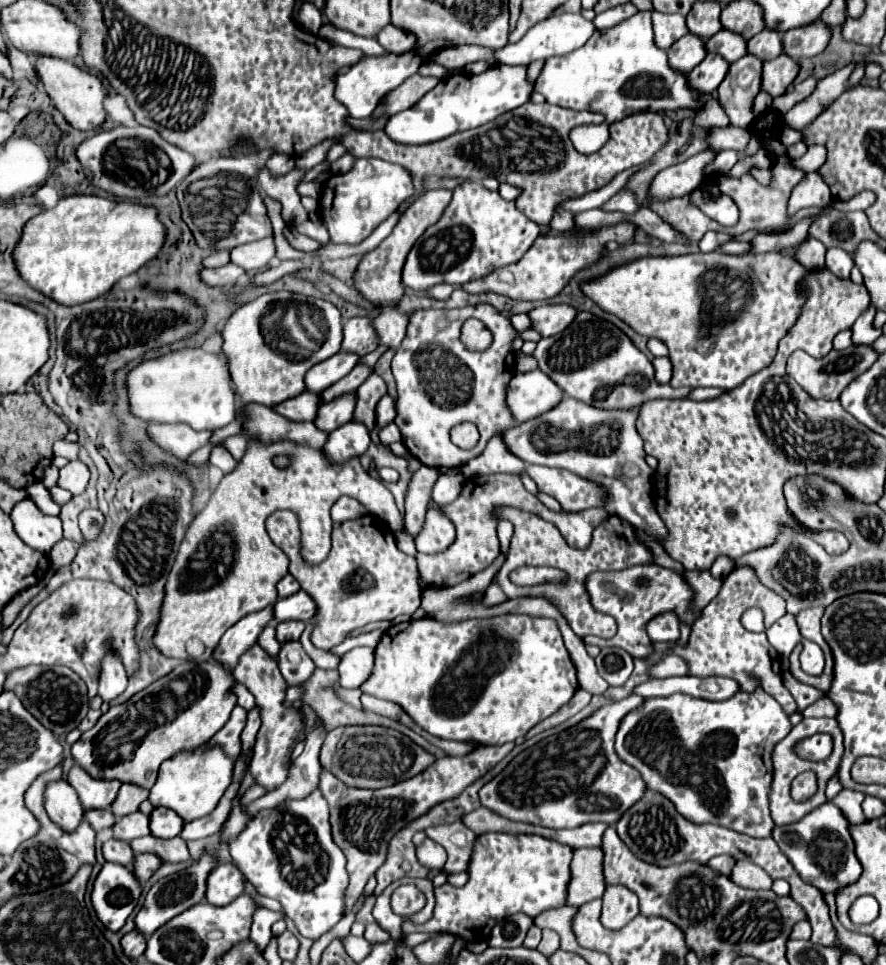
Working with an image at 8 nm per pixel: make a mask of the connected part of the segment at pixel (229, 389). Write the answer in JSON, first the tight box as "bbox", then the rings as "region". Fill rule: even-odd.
{"bbox":[125,348,235,430],"region":[[[201,348],[171,350],[163,356],[143,360],[129,370],[125,390],[129,412],[147,422],[183,422],[193,430],[217,430],[235,420],[235,394],[227,364]]]}

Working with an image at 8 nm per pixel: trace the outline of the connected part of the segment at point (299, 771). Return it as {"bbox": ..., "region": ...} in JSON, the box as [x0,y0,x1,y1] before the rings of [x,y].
{"bbox":[245,718,323,816],"region":[[[317,718],[311,730],[307,732],[305,738],[305,750],[299,758],[293,760],[291,764],[291,774],[289,778],[275,790],[267,792],[265,796],[257,798],[251,802],[245,812],[249,816],[255,816],[263,808],[275,808],[283,804],[289,798],[305,798],[309,792],[313,792],[319,786],[319,750],[323,744],[323,722]]]}

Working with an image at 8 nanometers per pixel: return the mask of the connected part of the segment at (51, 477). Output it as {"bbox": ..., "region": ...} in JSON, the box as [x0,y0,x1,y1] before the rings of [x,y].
{"bbox":[41,464,59,489],"region":[[[51,464],[45,469],[41,482],[47,489],[50,489],[51,487],[57,486],[58,478],[59,469],[55,465]]]}

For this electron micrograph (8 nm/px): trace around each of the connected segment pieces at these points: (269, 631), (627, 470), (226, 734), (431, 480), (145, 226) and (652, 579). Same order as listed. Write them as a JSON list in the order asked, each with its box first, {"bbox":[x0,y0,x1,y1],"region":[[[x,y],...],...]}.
[{"bbox":[257,624,281,656],"region":[[[267,624],[267,626],[261,630],[261,634],[259,634],[259,642],[257,642],[257,644],[259,644],[267,654],[277,656],[281,644],[275,640],[275,628],[273,628],[273,624]]]},{"bbox":[503,398,667,544],"region":[[[563,398],[553,410],[507,430],[503,438],[509,450],[529,464],[571,470],[581,478],[599,482],[599,486],[607,490],[607,506],[603,508],[641,528],[661,544],[663,538],[667,538],[667,528],[651,498],[653,470],[645,462],[643,440],[635,430],[637,412],[639,410],[599,410],[575,398]]]},{"bbox":[203,706,247,758],"region":[[[235,706],[229,722],[203,748],[209,750],[211,746],[219,746],[219,748],[223,748],[223,752],[229,758],[239,756],[239,752],[241,752],[241,732],[243,732],[245,722],[247,722],[247,710],[243,710],[241,706]]]},{"bbox":[405,466,439,536],"region":[[[421,466],[407,488],[405,496],[405,530],[415,536],[421,526],[427,512],[427,504],[431,502],[431,486],[435,486],[435,478],[439,478],[439,472],[429,466]]]},{"bbox":[15,196,163,306],"region":[[[69,196],[61,198],[59,204],[51,210],[43,210],[35,218],[31,218],[21,234],[21,240],[15,244],[15,268],[19,276],[43,296],[55,300],[63,306],[77,306],[89,302],[91,298],[107,292],[119,278],[137,272],[145,262],[149,262],[159,248],[163,246],[163,224],[157,218],[155,208],[129,204],[129,202],[113,202],[109,198],[97,196]]]},{"bbox":[583,564,699,658],"region":[[[657,564],[633,566],[633,568],[627,568],[623,572],[595,572],[587,578],[587,592],[591,594],[591,604],[599,612],[611,614],[617,620],[619,630],[609,640],[587,636],[583,642],[595,644],[599,648],[617,646],[617,648],[627,650],[635,658],[645,658],[651,652],[651,640],[645,632],[645,624],[653,616],[675,610],[679,614],[679,620],[687,622],[687,624],[693,624],[693,620],[699,616],[699,614],[689,612],[689,602],[693,598],[693,592],[691,592],[689,584],[683,580],[683,576],[679,576],[673,570],[661,568]]]}]

